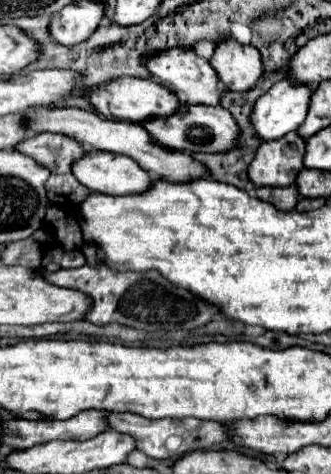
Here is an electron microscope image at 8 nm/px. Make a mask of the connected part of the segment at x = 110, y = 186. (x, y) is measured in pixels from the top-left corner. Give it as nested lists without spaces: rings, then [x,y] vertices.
[[[90,150],[72,164],[72,174],[92,192],[112,196],[140,194],[150,188],[152,178],[128,156]]]

